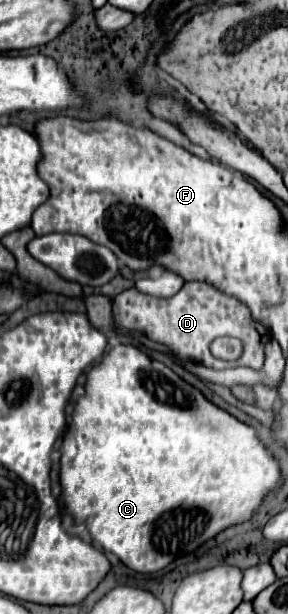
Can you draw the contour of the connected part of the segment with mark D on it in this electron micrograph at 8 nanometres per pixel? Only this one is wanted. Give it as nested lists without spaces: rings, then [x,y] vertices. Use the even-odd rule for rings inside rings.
[[[202,281],[184,283],[184,287],[174,297],[168,297],[168,299],[156,299],[132,287],[116,295],[112,303],[112,313],[114,313],[114,321],[120,333],[140,331],[148,339],[168,345],[182,359],[190,359],[194,363],[202,363],[212,369],[228,369],[228,367],[246,365],[258,371],[264,365],[264,343],[268,339],[268,331],[252,321],[250,311],[238,299],[216,291],[208,283],[202,283]],[[224,335],[238,337],[242,341],[244,351],[240,359],[222,361],[222,359],[212,357],[208,345],[216,337],[224,337]]]

